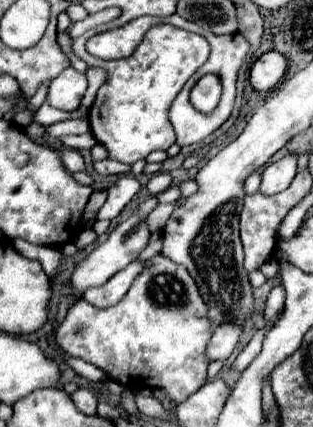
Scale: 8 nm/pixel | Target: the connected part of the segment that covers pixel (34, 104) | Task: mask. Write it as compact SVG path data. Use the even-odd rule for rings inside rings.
M44 83L44 85L40 85L40 89L26 101L26 109L32 113L32 121L34 121L34 117L36 117L36 111L40 109L40 105L44 103L44 97L46 97L46 91L48 91L48 85Z

